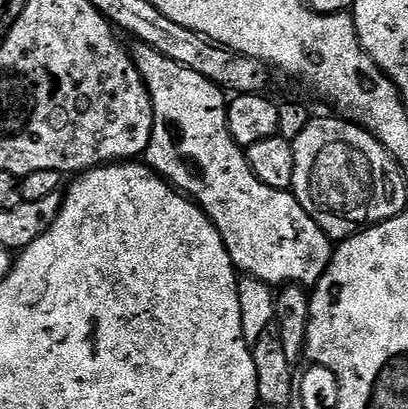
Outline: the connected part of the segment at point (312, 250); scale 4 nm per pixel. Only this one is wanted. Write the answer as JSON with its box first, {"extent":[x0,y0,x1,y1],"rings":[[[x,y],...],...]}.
{"extent":[131,44,334,287],"rings":[[[134,44],[131,56],[153,104],[153,134],[143,155],[144,164],[205,212],[207,219],[211,219],[219,231],[233,265],[242,274],[259,279],[270,287],[316,285],[331,263],[334,242],[323,231],[323,227],[319,227],[319,223],[315,223],[315,219],[303,211],[290,190],[267,187],[255,179],[255,171],[251,171],[247,163],[245,150],[235,143],[235,139],[231,139],[231,131],[227,127],[229,107],[226,90],[211,83],[211,79],[203,79],[203,75],[191,71],[191,67],[183,67],[167,59],[167,55],[159,55],[155,47]]]}

